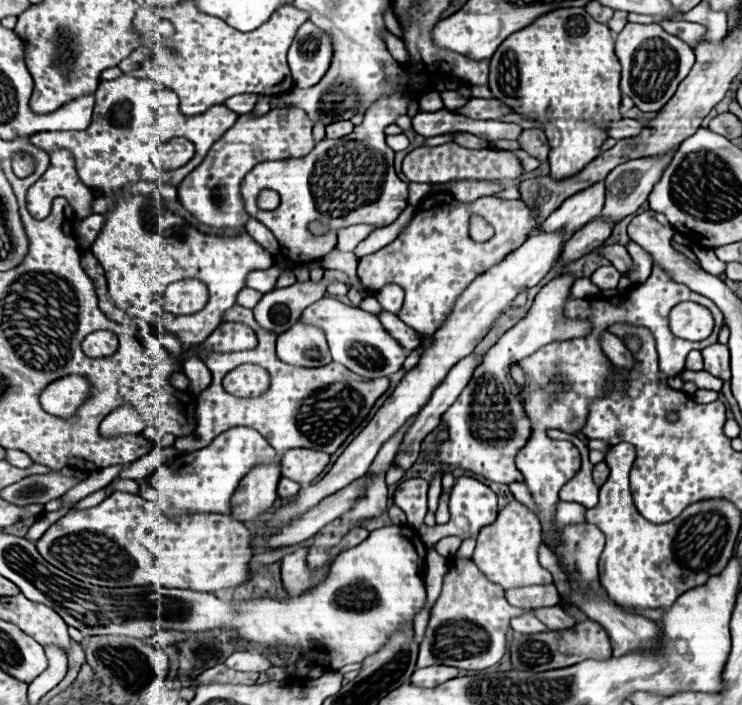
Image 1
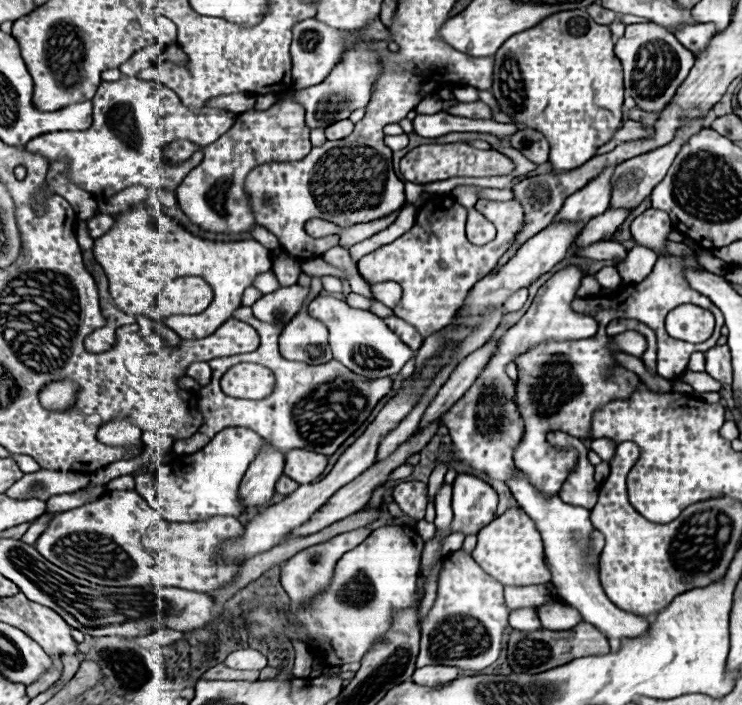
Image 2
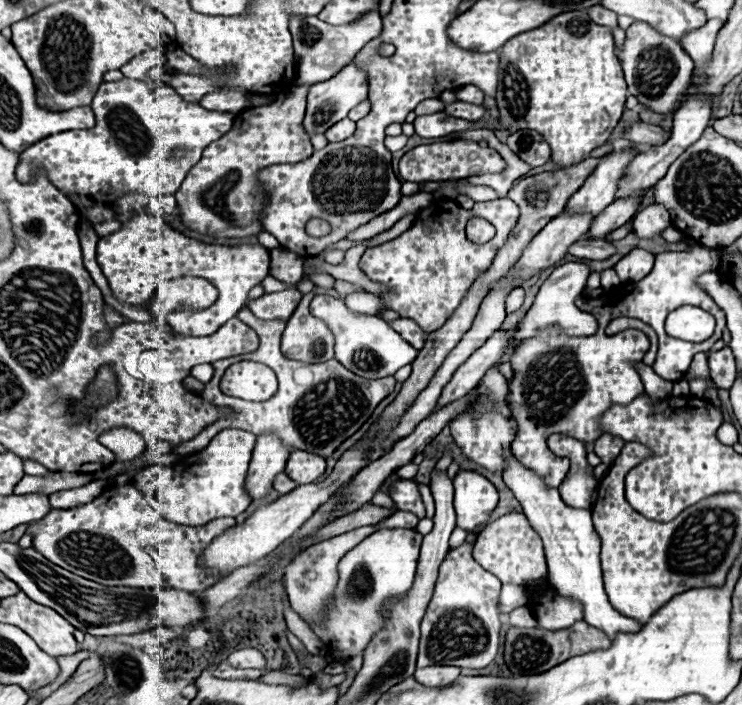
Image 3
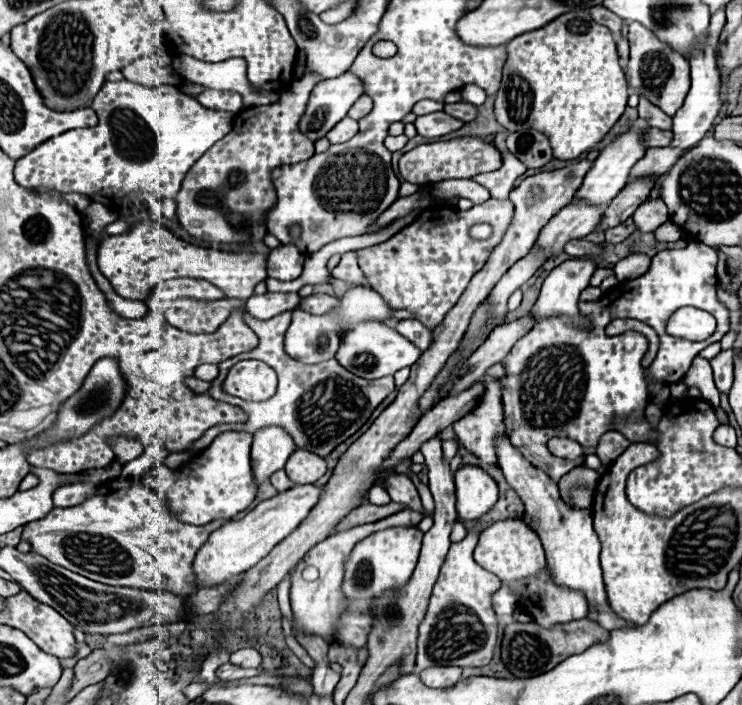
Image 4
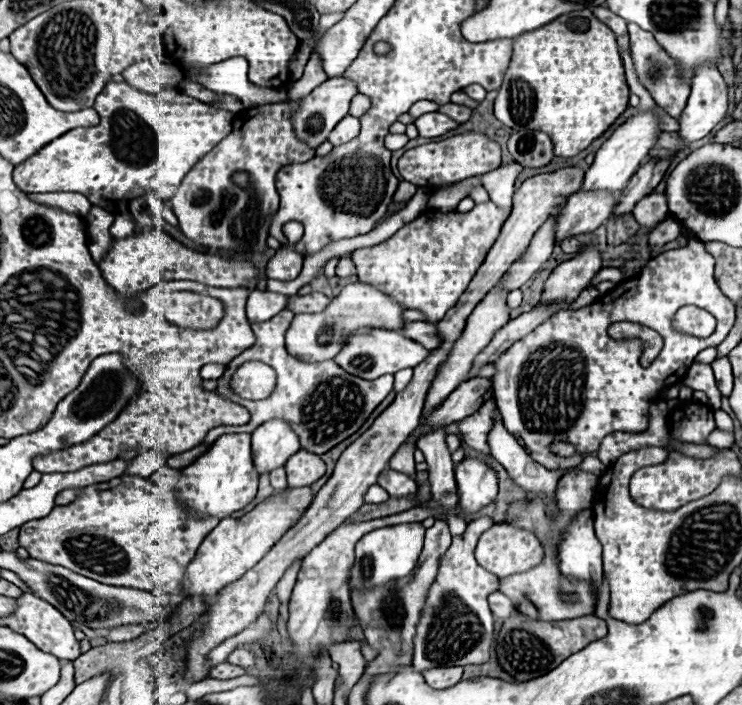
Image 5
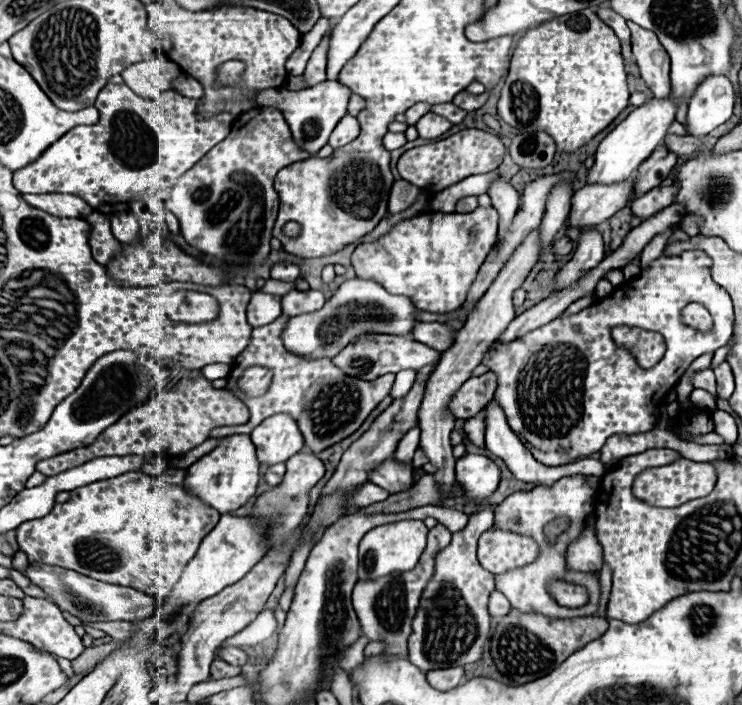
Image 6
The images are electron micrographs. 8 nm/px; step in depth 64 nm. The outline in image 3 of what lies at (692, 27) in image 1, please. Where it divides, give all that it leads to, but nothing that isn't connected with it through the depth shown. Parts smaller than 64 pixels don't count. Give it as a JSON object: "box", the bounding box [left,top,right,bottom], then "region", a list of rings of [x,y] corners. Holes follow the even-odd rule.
{"box":[682,20,722,72],"region":[[[708,20],[702,28],[688,32],[682,38],[682,48],[692,56],[694,64],[696,64],[696,72],[710,60],[714,40],[716,40],[716,34],[720,28],[722,28],[720,20]]]}

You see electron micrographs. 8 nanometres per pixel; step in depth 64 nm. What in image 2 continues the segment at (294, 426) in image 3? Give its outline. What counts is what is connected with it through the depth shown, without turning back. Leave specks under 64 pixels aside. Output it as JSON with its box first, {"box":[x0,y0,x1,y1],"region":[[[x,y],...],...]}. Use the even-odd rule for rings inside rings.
{"box":[172,306,392,456],"region":[[[248,306],[236,308],[232,312],[232,318],[242,320],[256,328],[260,334],[260,346],[254,352],[248,354],[234,354],[228,358],[212,358],[208,360],[212,368],[212,382],[200,390],[200,400],[198,400],[198,410],[204,416],[204,424],[200,430],[186,440],[176,440],[172,450],[176,454],[192,454],[204,448],[220,430],[232,428],[232,426],[244,426],[254,432],[258,432],[268,444],[274,448],[308,448],[312,452],[320,452],[330,456],[336,452],[336,448],[350,436],[358,426],[370,416],[372,408],[378,404],[382,396],[386,396],[392,388],[392,380],[364,380],[362,376],[356,376],[348,368],[344,368],[340,362],[330,360],[328,364],[320,366],[308,366],[308,364],[298,364],[298,362],[288,362],[278,354],[278,336],[282,332],[280,326],[270,326],[270,324],[260,324],[252,316],[252,310]],[[240,362],[256,362],[266,368],[270,368],[276,376],[276,386],[274,392],[264,398],[264,400],[240,400],[232,396],[224,396],[220,390],[220,378],[224,372]]]}

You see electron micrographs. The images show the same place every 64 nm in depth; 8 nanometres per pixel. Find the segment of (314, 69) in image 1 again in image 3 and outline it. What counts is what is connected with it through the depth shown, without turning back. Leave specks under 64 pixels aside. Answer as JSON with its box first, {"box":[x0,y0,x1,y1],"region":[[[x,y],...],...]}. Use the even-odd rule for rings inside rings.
{"box":[290,12,382,84],"region":[[[368,12],[360,20],[346,26],[330,26],[316,16],[292,18],[290,32],[294,38],[294,58],[296,58],[296,84],[318,84],[332,78],[340,68],[344,68],[364,44],[382,34],[382,18],[378,12]]]}

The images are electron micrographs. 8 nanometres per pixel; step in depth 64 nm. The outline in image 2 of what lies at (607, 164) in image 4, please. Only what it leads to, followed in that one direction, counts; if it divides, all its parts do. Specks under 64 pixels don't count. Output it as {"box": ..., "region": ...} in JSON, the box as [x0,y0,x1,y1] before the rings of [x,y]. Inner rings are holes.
{"box":[556,168,614,222],"region":[[[606,168],[596,180],[588,182],[580,192],[574,192],[556,214],[556,222],[588,222],[608,210],[610,202],[610,176],[614,168]]]}

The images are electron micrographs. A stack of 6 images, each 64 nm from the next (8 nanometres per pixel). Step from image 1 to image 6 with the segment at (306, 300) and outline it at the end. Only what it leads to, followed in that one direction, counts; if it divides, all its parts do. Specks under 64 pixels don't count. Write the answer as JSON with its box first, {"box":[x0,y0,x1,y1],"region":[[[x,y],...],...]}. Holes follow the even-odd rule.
{"box":[248,292,282,326],"region":[[[252,292],[252,300],[248,304],[248,322],[250,326],[264,326],[276,320],[282,314],[280,296],[264,294],[264,292]]]}

